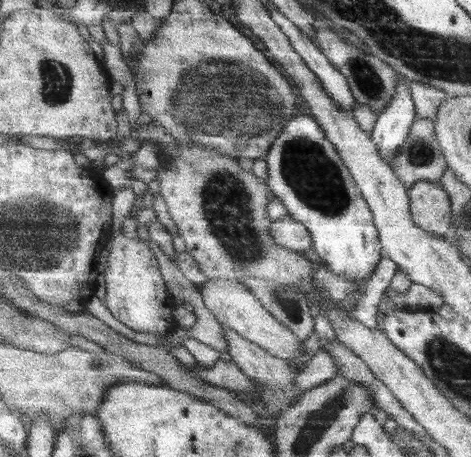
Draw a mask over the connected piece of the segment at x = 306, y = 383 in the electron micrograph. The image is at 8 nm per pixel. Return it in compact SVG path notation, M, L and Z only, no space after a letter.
M318 349L301 372L295 372L296 395L304 395L306 391L319 387L322 383L338 376L335 359L324 349Z

